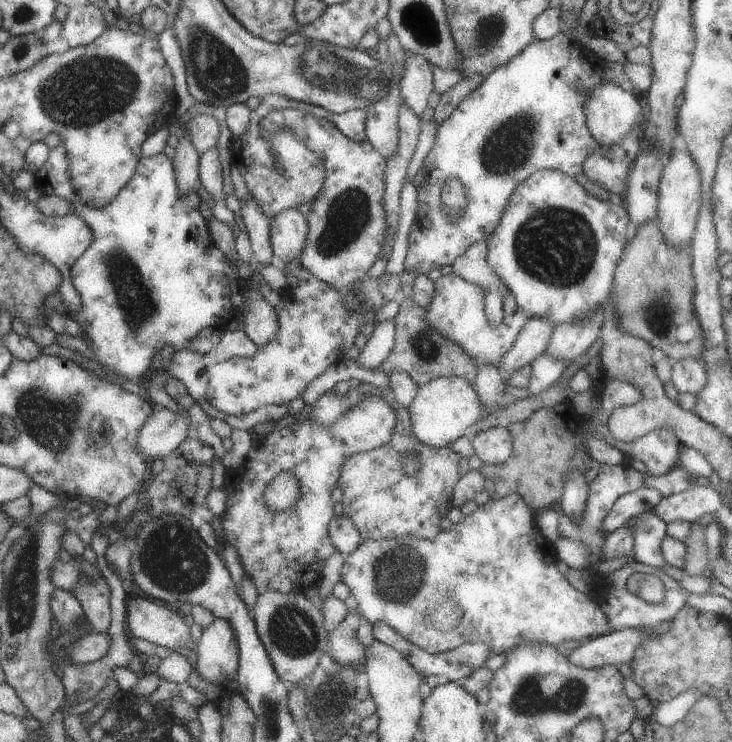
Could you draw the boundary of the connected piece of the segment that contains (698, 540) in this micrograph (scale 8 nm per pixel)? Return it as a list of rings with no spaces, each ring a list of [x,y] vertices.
[[[696,521],[690,522],[687,537],[683,540],[686,546],[686,561],[681,569],[687,575],[701,575],[709,562],[709,554],[703,536],[705,526]]]

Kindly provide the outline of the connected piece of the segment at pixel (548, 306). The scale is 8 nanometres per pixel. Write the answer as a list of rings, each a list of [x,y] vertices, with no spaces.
[[[543,169],[535,171],[514,188],[514,192],[511,193],[502,215],[499,217],[497,226],[495,226],[493,232],[490,232],[486,238],[485,260],[489,268],[498,276],[500,282],[504,284],[506,290],[511,292],[514,301],[520,309],[523,309],[531,317],[545,317],[553,324],[561,324],[570,320],[583,318],[589,311],[603,306],[608,301],[614,270],[629,232],[628,216],[622,205],[615,205],[609,200],[602,201],[597,197],[591,196],[568,174]]]

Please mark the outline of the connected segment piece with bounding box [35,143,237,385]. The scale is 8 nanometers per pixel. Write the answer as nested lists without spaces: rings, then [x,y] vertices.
[[[61,143],[48,152],[47,158],[35,174],[41,176],[44,181],[44,194],[49,195],[53,192],[55,196],[65,199],[72,206],[72,212],[70,214],[83,219],[83,222],[92,232],[91,244],[70,266],[70,279],[80,296],[81,306],[78,311],[70,313],[69,318],[79,325],[80,331],[82,332],[81,338],[88,348],[91,349],[91,352],[95,354],[92,360],[97,362],[97,364],[100,364],[103,368],[109,370],[109,372],[113,372],[113,374],[119,374],[119,376],[124,376],[125,379],[144,385],[144,381],[147,381],[145,374],[147,374],[147,370],[149,370],[149,366],[151,366],[151,359],[157,355],[162,346],[165,346],[165,344],[172,346],[174,351],[185,349],[189,340],[195,337],[200,330],[203,330],[203,328],[213,328],[219,324],[221,317],[225,316],[225,320],[227,320],[227,318],[231,318],[231,314],[235,314],[237,308],[231,304],[229,294],[236,290],[236,278],[233,277],[236,269],[230,265],[230,262],[223,256],[223,253],[217,250],[212,243],[206,221],[199,215],[198,206],[200,204],[200,198],[197,196],[197,193],[188,192],[182,195],[178,191],[172,162],[165,157],[163,153],[157,153],[150,157],[140,157],[139,162],[135,165],[131,178],[105,206],[99,208],[84,205],[79,197],[73,195],[74,186],[70,183],[68,175],[68,158],[65,147]]]

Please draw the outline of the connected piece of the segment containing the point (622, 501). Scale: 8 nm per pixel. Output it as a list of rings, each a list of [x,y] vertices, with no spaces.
[[[641,486],[634,491],[622,494],[601,521],[602,536],[604,537],[616,528],[622,527],[632,516],[645,511],[651,512],[661,499],[661,493],[651,487]]]

